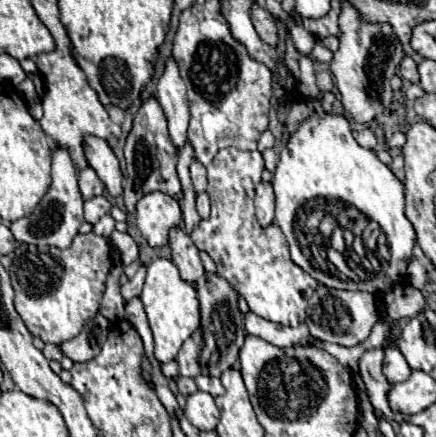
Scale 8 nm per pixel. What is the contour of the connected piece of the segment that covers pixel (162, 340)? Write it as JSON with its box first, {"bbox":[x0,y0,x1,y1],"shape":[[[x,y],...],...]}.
{"bbox":[141,257,201,363],"shape":[[[159,257],[159,259],[151,261],[151,265],[147,267],[147,277],[145,277],[145,285],[141,291],[141,301],[145,305],[145,313],[149,317],[149,327],[155,337],[153,355],[159,363],[169,363],[177,357],[183,341],[189,339],[195,329],[199,329],[201,311],[199,311],[197,291],[193,289],[193,285],[185,283],[179,277],[179,269],[169,259]]]}

